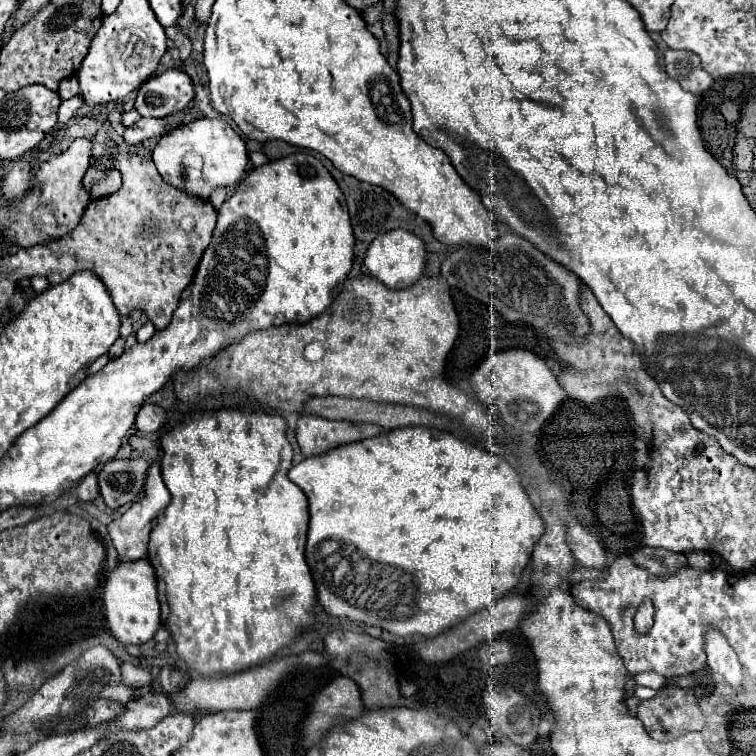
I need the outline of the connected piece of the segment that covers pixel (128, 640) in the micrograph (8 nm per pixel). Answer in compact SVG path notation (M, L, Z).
M147 558L123 564L119 562L105 580L103 588L103 602L105 602L105 618L111 634L121 644L143 644L155 636L161 628L159 618L159 596L157 596L157 580L153 574L153 566Z

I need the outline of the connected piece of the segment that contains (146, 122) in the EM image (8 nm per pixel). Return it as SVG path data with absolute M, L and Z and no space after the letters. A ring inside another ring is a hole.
M141 118L133 126L125 128L123 140L127 146L139 146L145 140L165 136L171 130L173 130L173 126L169 126L165 118Z

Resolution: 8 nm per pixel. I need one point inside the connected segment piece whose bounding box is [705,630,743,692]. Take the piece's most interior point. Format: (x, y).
(721, 659)

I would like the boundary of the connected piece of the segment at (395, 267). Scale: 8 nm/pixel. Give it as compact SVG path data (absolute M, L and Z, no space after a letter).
M391 230L391 232L383 232L383 236L377 236L365 254L363 264L367 266L369 274L377 280L381 280L387 288L409 288L413 286L421 276L425 276L427 270L427 250L425 250L425 242L415 236L413 232L407 230Z

